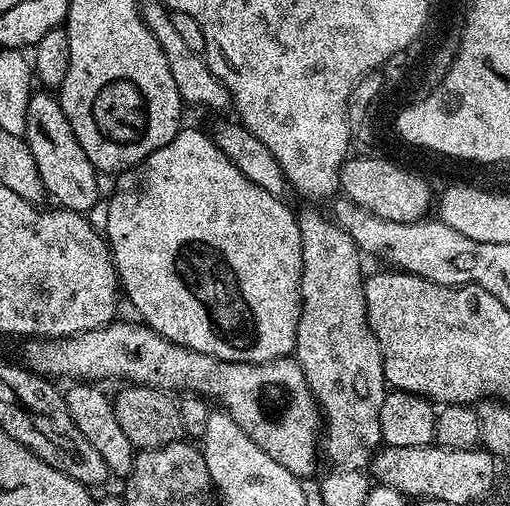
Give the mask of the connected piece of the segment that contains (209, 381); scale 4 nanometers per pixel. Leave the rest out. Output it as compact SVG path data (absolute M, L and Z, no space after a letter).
M117 319L110 325L103 325L100 329L89 333L79 333L77 337L25 340L23 342L25 361L23 364L31 372L49 379L76 377L72 379L100 383L103 377L125 377L123 379L125 382L151 385L154 389L165 391L184 389L180 391L199 395L227 411L234 419L234 423L238 423L238 427L242 427L242 431L246 431L246 435L250 435L250 439L254 439L254 443L258 443L258 447L262 447L262 451L266 451L270 459L282 463L286 471L290 471L301 479L313 476L312 472L316 469L316 457L318 461L318 446L322 441L322 410L316 404L316 396L310 391L310 383L306 383L306 375L295 359L280 357L277 361L266 363L220 361L217 357L211 357L168 341L162 335L149 329L147 325L133 321Z

